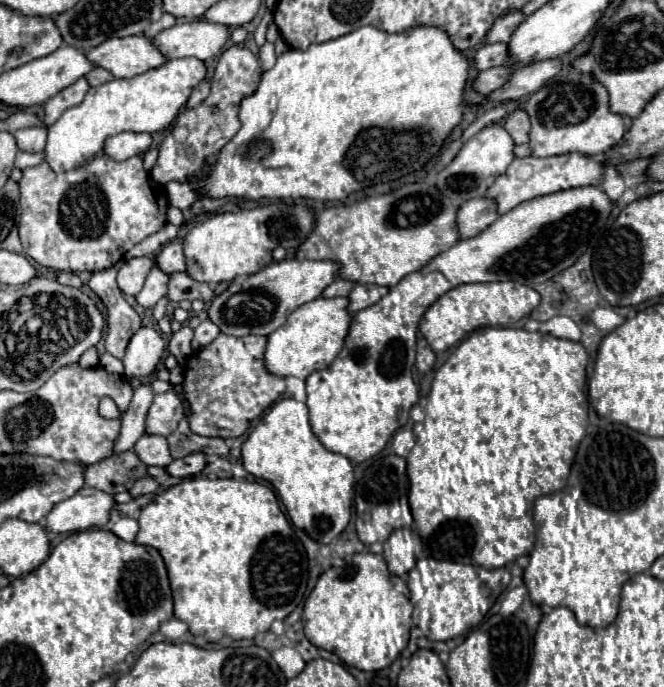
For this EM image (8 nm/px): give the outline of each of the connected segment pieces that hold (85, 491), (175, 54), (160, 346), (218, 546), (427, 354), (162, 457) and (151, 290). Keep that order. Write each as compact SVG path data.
M83 486L71 498L53 506L45 516L43 526L47 532L67 534L87 528L101 528L109 520L109 510L113 508L113 496Z
M193 20L193 22L175 24L159 32L151 42L167 60L187 58L187 56L209 60L219 54L227 38L229 38L227 26Z
M141 326L129 340L125 350L125 376L145 378L151 376L165 354L165 340L155 328Z
M207 476L185 478L141 510L135 542L161 552L173 590L175 618L183 620L193 636L201 636L207 642L219 642L223 636L241 640L267 632L273 620L287 618L305 596L305 548L281 512L273 490L259 482Z
M421 338L421 340L417 342L417 370L419 370L421 374L431 372L433 364L435 364L435 354L433 354L433 350L429 348L429 344Z
M143 434L137 444L133 446L133 452L139 456L139 460L147 466L167 466L173 462L167 440L163 436L153 436L153 434Z
M153 268L145 280L143 290L135 296L137 304L143 308L153 308L167 294L167 282L169 276L163 274L159 268Z

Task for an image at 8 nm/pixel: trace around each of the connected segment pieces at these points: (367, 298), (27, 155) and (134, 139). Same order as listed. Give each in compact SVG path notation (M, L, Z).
M357 284L351 290L351 294L347 296L349 298L347 310L351 314L355 314L355 312L359 312L359 310L371 306L371 304L375 304L377 300L381 300L385 294L387 294L387 288L381 288L379 286L379 298L377 298L377 286L375 284Z
M19 152L17 154L17 160L15 160L15 166L19 168L19 170L23 170L23 168L27 168L27 166L37 166L39 162L43 162L45 160L45 154L43 152Z
M121 132L117 136L111 136L105 140L103 152L109 158L115 160L127 160L131 156L145 154L151 146L151 136L149 134L137 134L137 132Z

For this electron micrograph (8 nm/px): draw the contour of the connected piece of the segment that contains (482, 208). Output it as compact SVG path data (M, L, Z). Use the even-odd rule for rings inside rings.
M473 198L471 202L463 202L457 210L459 238L473 238L495 220L497 220L495 202L487 198Z

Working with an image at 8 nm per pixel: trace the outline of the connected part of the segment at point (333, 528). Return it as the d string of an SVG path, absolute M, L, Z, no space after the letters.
M295 398L277 400L259 418L241 447L241 463L255 478L263 478L277 490L291 522L313 540L329 544L351 520L353 466L335 452L329 452L311 432L307 406Z

